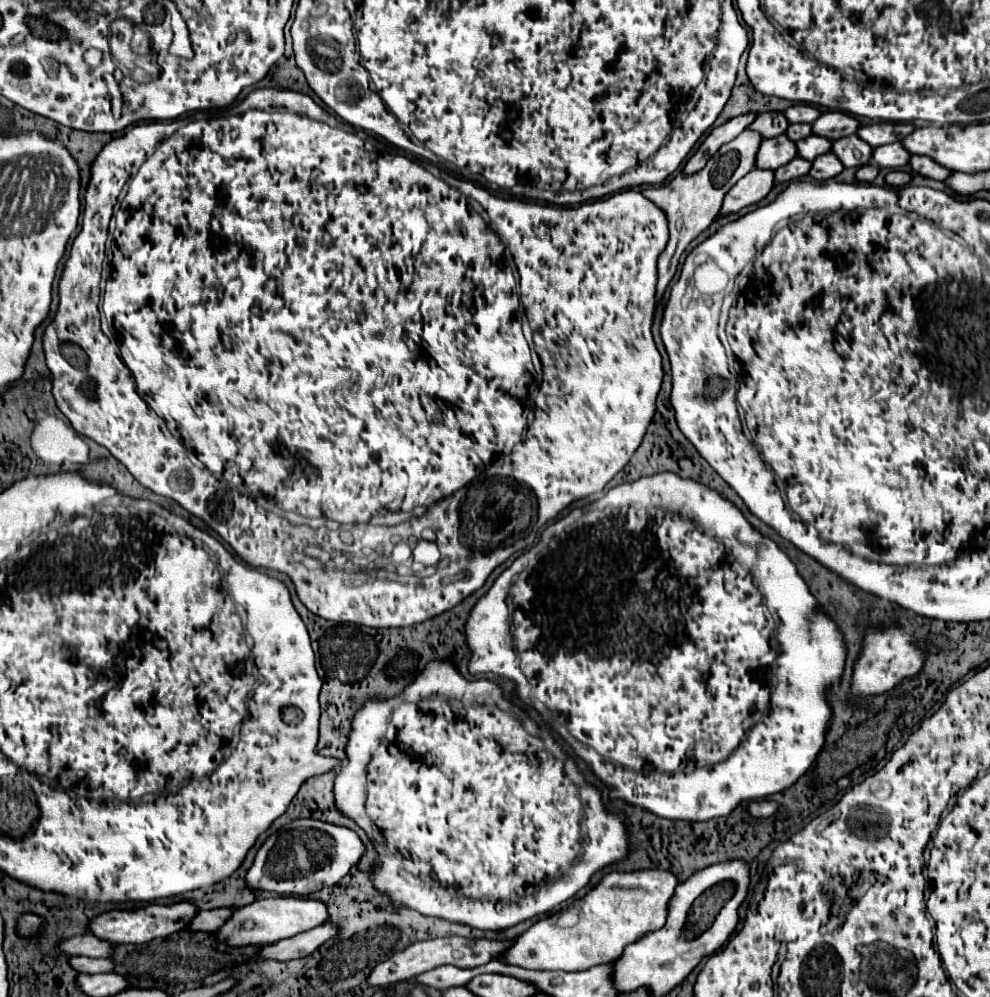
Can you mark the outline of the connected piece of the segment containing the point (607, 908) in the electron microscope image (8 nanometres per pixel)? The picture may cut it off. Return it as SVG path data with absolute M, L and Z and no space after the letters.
M612 870L582 898L578 924L562 928L556 924L554 916L542 918L514 942L514 946L504 954L502 960L506 960L508 964L518 964L522 968L564 972L576 972L592 968L596 964L614 962L622 956L628 944L640 940L640 936L646 936L648 932L658 930L666 922L668 904L674 896L676 886L678 880L670 870Z

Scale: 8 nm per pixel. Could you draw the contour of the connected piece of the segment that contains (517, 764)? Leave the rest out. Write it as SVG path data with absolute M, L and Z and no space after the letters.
M434 660L434 662L430 662L430 664L426 666L426 670L424 670L416 680L414 680L414 684L410 684L410 686L404 690L404 694L402 694L400 698L394 698L394 700L382 700L382 702L376 702L376 700L372 700L372 698L370 698L370 700L362 706L362 710L356 714L356 718L354 718L354 728L352 728L352 732L350 732L350 742L348 742L348 746L346 746L348 760L346 760L346 764L340 768L340 772L338 772L338 776L336 776L336 782L334 782L334 788L336 788L336 806L342 810L342 814L346 814L346 816L350 816L352 820L356 820L356 822L358 822L358 824L360 824L360 826L370 834L370 836L373 837L373 835L376 834L376 840L374 840L374 842L380 842L380 838L382 838L382 842L384 842L390 850L392 850L392 848L396 848L400 854L410 854L410 858L412 858L412 862L414 862L414 864L404 866L404 860L400 860L400 856L396 856L396 852L388 852L388 848L384 848L384 844L378 844L380 860L378 860L378 868L372 872L372 882L374 882L374 886L376 886L376 888L380 888L380 892L386 892L386 894L392 898L392 902L394 902L394 904L398 904L398 906L406 906L406 908L412 908L412 910L418 910L418 912L422 912L422 914L426 914L426 916L440 916L440 918L446 918L446 920L450 920L450 922L454 922L454 920L456 920L456 922L462 922L462 924L468 924L468 926L474 926L474 928L480 928L480 930L510 928L510 926L514 926L514 924L518 924L518 922L522 922L522 920L526 920L526 918L532 918L532 916L536 916L536 914L542 914L542 912L552 910L552 908L556 908L558 904L566 902L566 900L568 900L568 898L572 898L580 888L584 888L584 886L588 884L590 876L592 876L596 870L600 870L600 868L608 866L610 862L618 862L618 860L622 860L622 858L628 854L628 836L626 836L624 818L622 818L620 814L608 814L608 812L602 808L601 790L587 783L582 778L583 776L578 772L574 762L567 758L564 766L564 762L562 762L560 758L556 758L556 756L550 752L554 747L560 748L560 746L554 741L552 732L550 732L548 728L540 728L538 724L535 723L535 720L530 717L529 722L524 720L524 726L522 726L522 722L520 722L518 718L512 718L512 716L510 716L510 714L517 717L520 716L522 719L523 715L523 711L514 706L511 700L512 699L507 699L502 696L502 690L500 690L498 686L494 686L492 682L488 682L488 680L466 682L450 662L438 662L438 660Z

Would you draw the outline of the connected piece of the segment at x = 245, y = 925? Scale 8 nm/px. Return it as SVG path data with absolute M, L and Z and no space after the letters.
M280 896L280 898L266 898L256 900L244 908L238 908L234 916L216 930L218 940L228 942L230 946L240 944L272 944L300 932L306 932L314 926L320 926L328 920L328 906L322 900L302 898L302 896Z

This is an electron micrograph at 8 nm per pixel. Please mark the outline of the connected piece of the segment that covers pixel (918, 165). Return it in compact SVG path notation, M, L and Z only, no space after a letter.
M912 156L910 166L914 172L928 176L928 178L934 178L934 180L944 180L952 174L952 170L940 168L940 164L936 164L934 160L928 160L928 156Z

